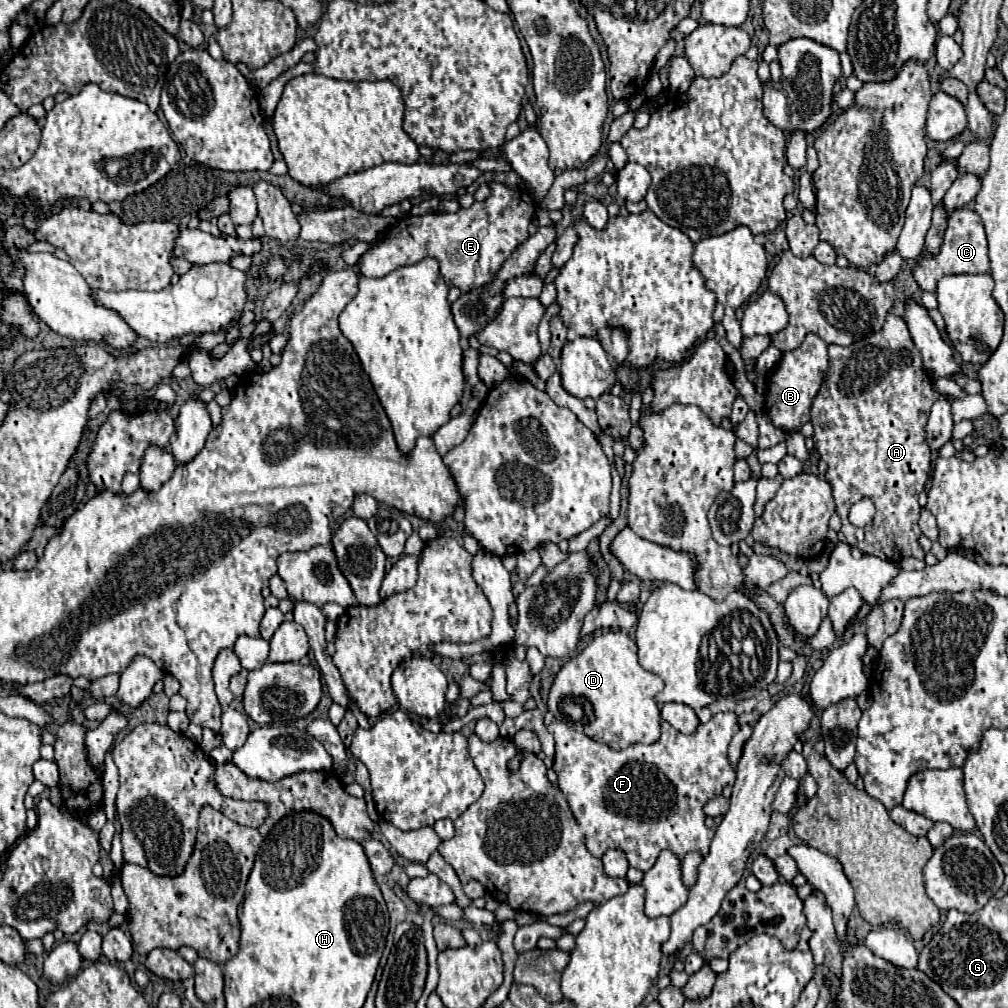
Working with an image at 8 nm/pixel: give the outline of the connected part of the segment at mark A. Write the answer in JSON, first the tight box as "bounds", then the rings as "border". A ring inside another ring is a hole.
{"bounds":[811,313,947,561],"border":[[[889,313],[883,329],[863,341],[857,341],[849,347],[829,345],[829,369],[811,405],[811,423],[815,427],[813,443],[821,459],[829,465],[825,479],[833,487],[837,515],[843,521],[841,533],[851,547],[887,561],[897,561],[909,555],[917,559],[925,557],[925,551],[917,543],[917,537],[921,535],[917,525],[921,507],[917,499],[925,489],[931,473],[931,449],[925,441],[923,421],[927,421],[931,405],[939,399],[947,399],[947,395],[933,389],[933,381],[923,367],[921,353],[919,349],[915,349],[907,323],[899,315]],[[863,497],[869,497],[875,503],[877,513],[873,517],[873,523],[869,523],[867,527],[855,527],[847,519],[847,513],[849,507]]]}

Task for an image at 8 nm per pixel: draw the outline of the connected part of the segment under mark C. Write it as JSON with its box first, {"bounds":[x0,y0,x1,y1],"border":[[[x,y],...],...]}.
{"bounds":[913,207,989,291],"border":[[[969,207],[955,209],[951,213],[951,217],[949,217],[949,227],[945,231],[939,255],[921,257],[921,261],[917,263],[913,273],[915,273],[915,279],[917,279],[919,287],[927,289],[927,291],[935,291],[937,281],[943,275],[949,275],[949,273],[989,273],[987,239],[985,239],[983,223],[979,221],[979,215],[973,209],[969,209]]]}

